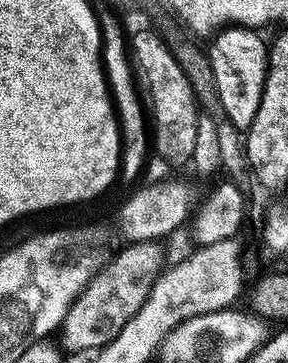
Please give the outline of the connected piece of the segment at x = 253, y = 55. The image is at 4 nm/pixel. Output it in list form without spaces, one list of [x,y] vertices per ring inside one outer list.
[[[231,25],[218,32],[211,46],[208,46],[212,76],[216,80],[218,106],[223,110],[225,121],[230,122],[239,132],[249,130],[256,112],[260,108],[260,96],[264,96],[266,70],[268,68],[268,42],[262,39],[257,29]]]

